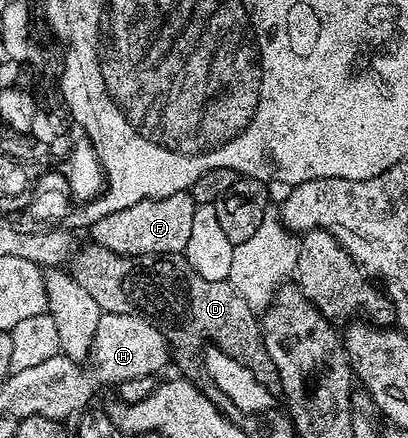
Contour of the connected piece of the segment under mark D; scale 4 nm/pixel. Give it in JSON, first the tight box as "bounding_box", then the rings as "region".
{"bounding_box":[68,243,277,409],"region":[[[86,243],[78,248],[68,265],[70,276],[76,279],[76,283],[80,283],[80,287],[84,287],[84,291],[88,291],[88,295],[92,295],[92,299],[96,299],[103,313],[140,315],[152,322],[160,335],[164,335],[167,345],[170,346],[173,364],[178,364],[178,369],[182,372],[179,374],[185,380],[197,386],[210,385],[209,392],[218,393],[217,400],[223,406],[258,405],[258,409],[274,409],[274,401],[270,401],[270,397],[266,397],[266,393],[258,389],[259,380],[254,377],[274,377],[277,373],[276,363],[272,363],[264,347],[259,318],[248,315],[244,299],[229,281],[209,281],[196,275],[196,271],[182,255],[121,257],[116,255],[116,251],[108,251],[108,247],[93,243]]]}

